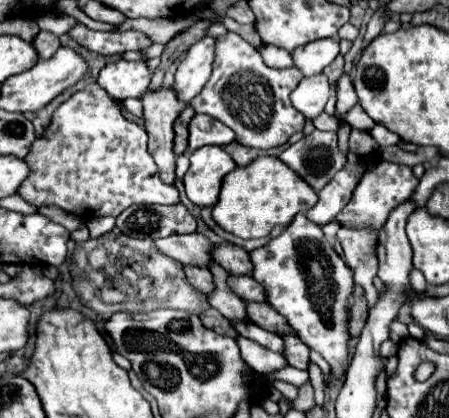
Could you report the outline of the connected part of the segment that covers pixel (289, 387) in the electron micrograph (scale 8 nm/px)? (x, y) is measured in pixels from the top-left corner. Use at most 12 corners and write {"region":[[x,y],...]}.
{"region":[[276,380],[272,386],[287,399],[294,400],[298,387]]}

